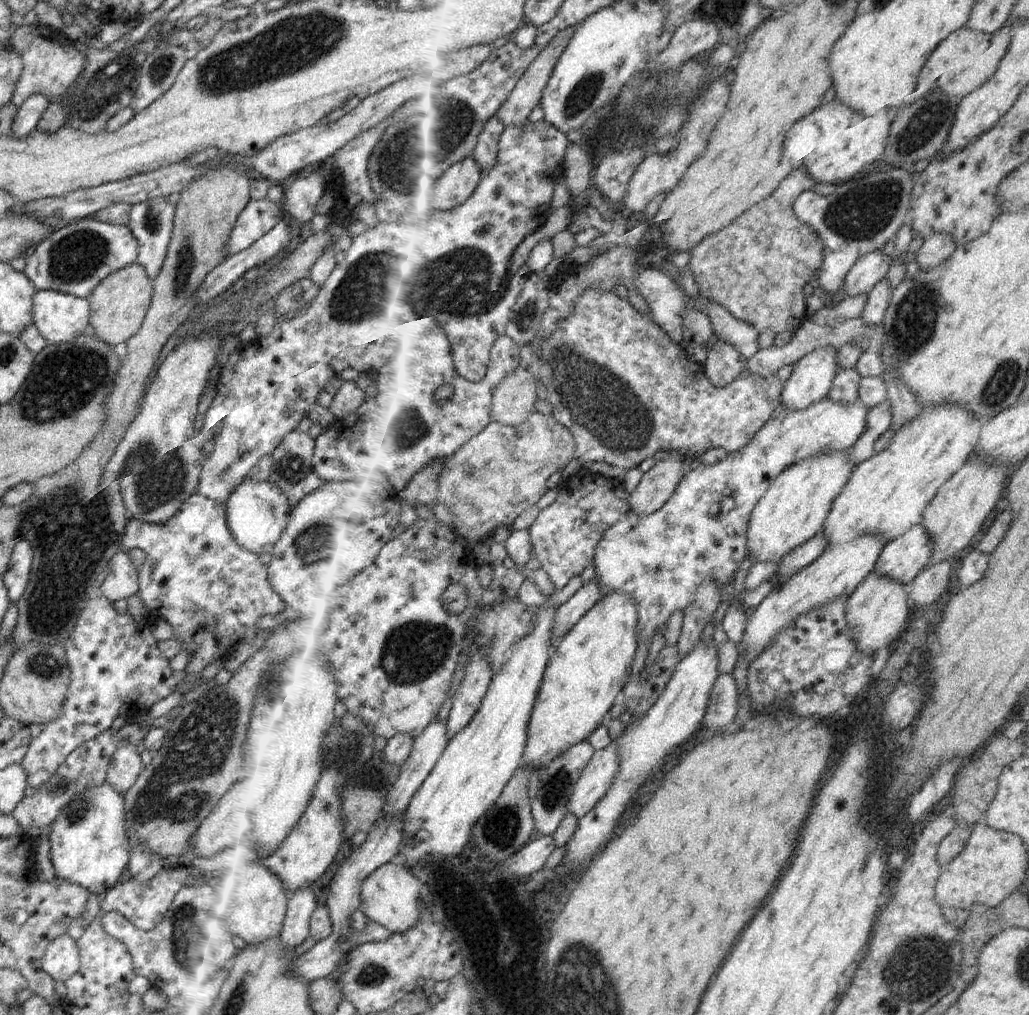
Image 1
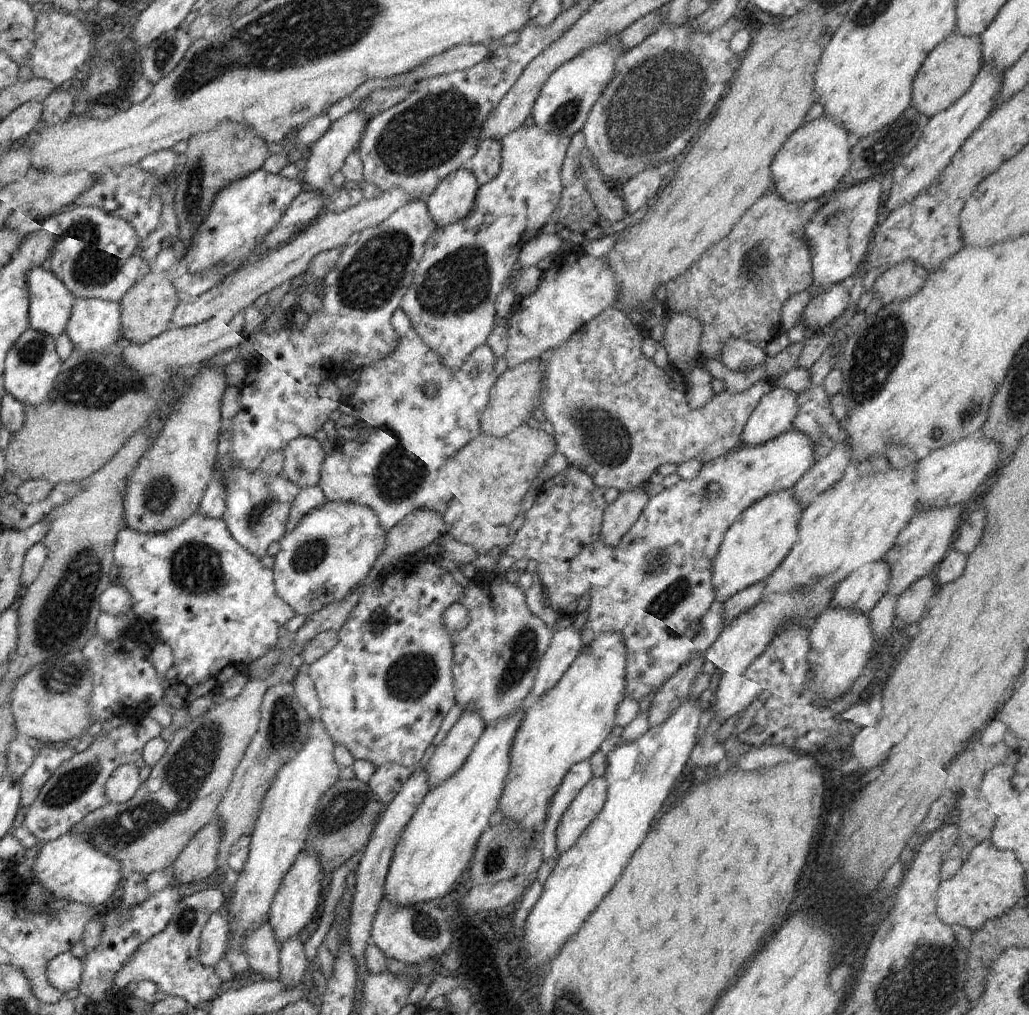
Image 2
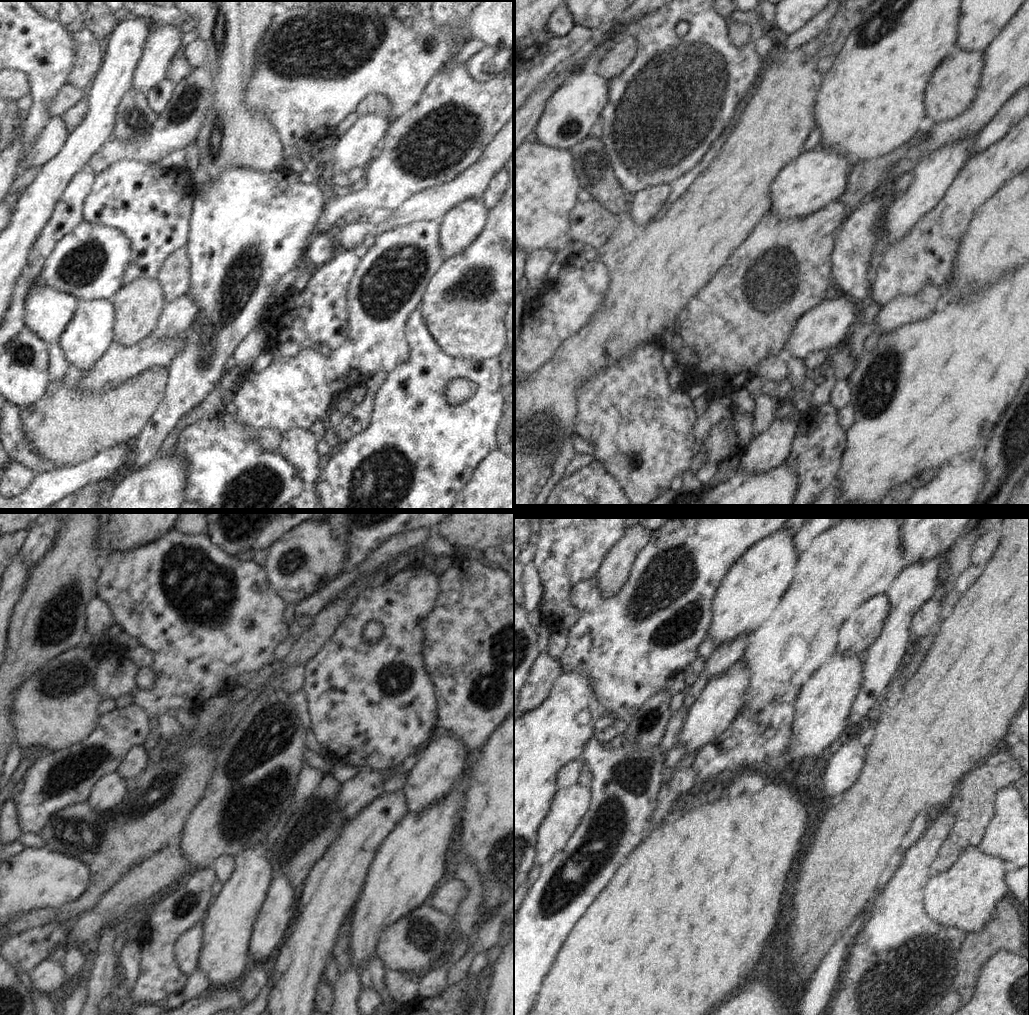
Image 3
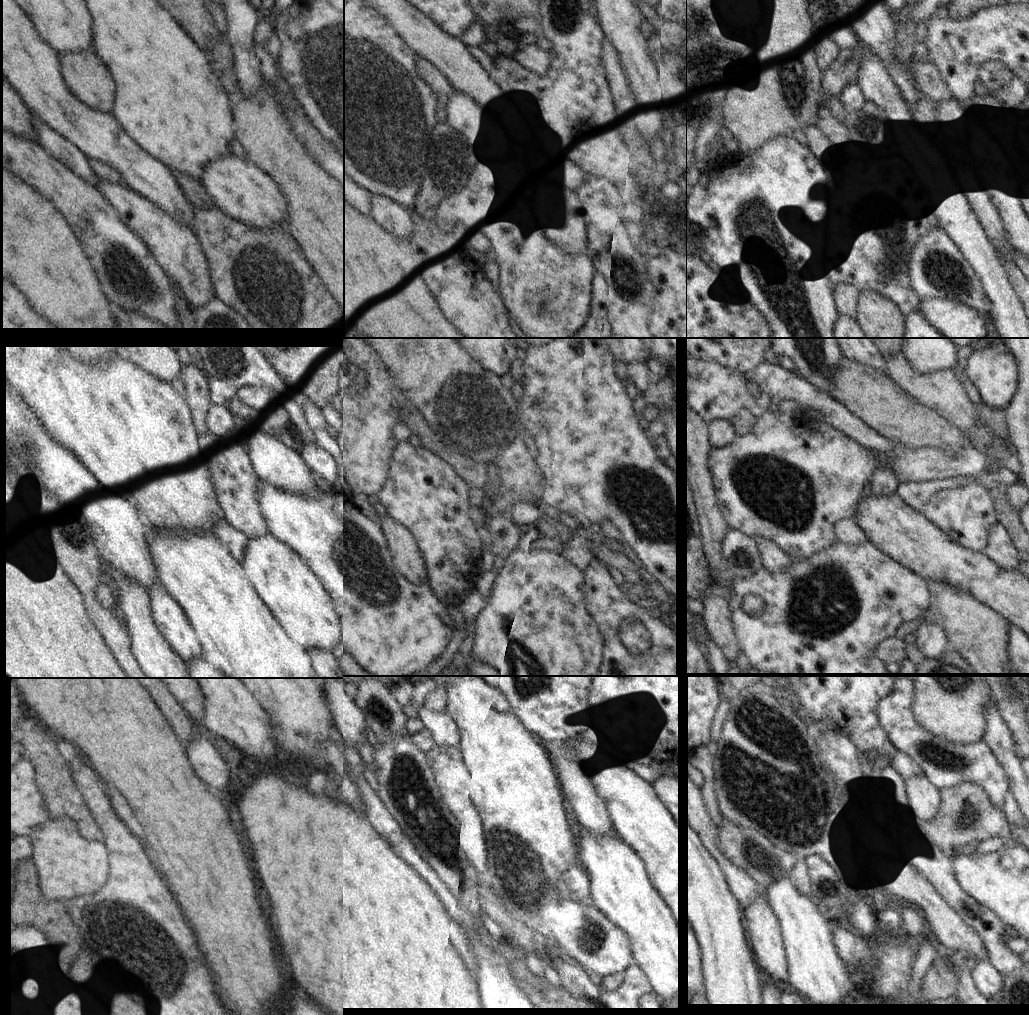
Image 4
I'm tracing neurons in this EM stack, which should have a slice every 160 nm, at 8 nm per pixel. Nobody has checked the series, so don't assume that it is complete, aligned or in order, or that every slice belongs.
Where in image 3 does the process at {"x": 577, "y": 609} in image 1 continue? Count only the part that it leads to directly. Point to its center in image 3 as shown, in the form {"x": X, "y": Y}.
{"x": 545, "y": 670}

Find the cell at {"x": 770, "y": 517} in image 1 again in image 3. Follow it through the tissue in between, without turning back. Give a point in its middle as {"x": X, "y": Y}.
{"x": 754, "y": 585}

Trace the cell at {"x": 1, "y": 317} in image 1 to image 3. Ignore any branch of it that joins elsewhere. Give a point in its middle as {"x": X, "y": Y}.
{"x": 48, "y": 312}

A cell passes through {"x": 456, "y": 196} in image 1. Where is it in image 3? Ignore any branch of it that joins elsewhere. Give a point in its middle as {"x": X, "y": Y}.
{"x": 460, "y": 227}

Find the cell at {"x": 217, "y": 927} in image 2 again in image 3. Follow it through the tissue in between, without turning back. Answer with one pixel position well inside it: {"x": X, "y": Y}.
{"x": 187, "y": 950}

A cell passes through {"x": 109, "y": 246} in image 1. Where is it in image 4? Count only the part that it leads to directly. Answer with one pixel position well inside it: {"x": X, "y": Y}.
{"x": 937, "y": 268}

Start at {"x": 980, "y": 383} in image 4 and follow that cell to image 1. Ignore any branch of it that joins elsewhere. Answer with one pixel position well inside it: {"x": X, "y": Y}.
{"x": 4, "y": 364}

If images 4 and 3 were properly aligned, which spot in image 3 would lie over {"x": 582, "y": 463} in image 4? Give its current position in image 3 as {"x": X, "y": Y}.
{"x": 426, "y": 463}

